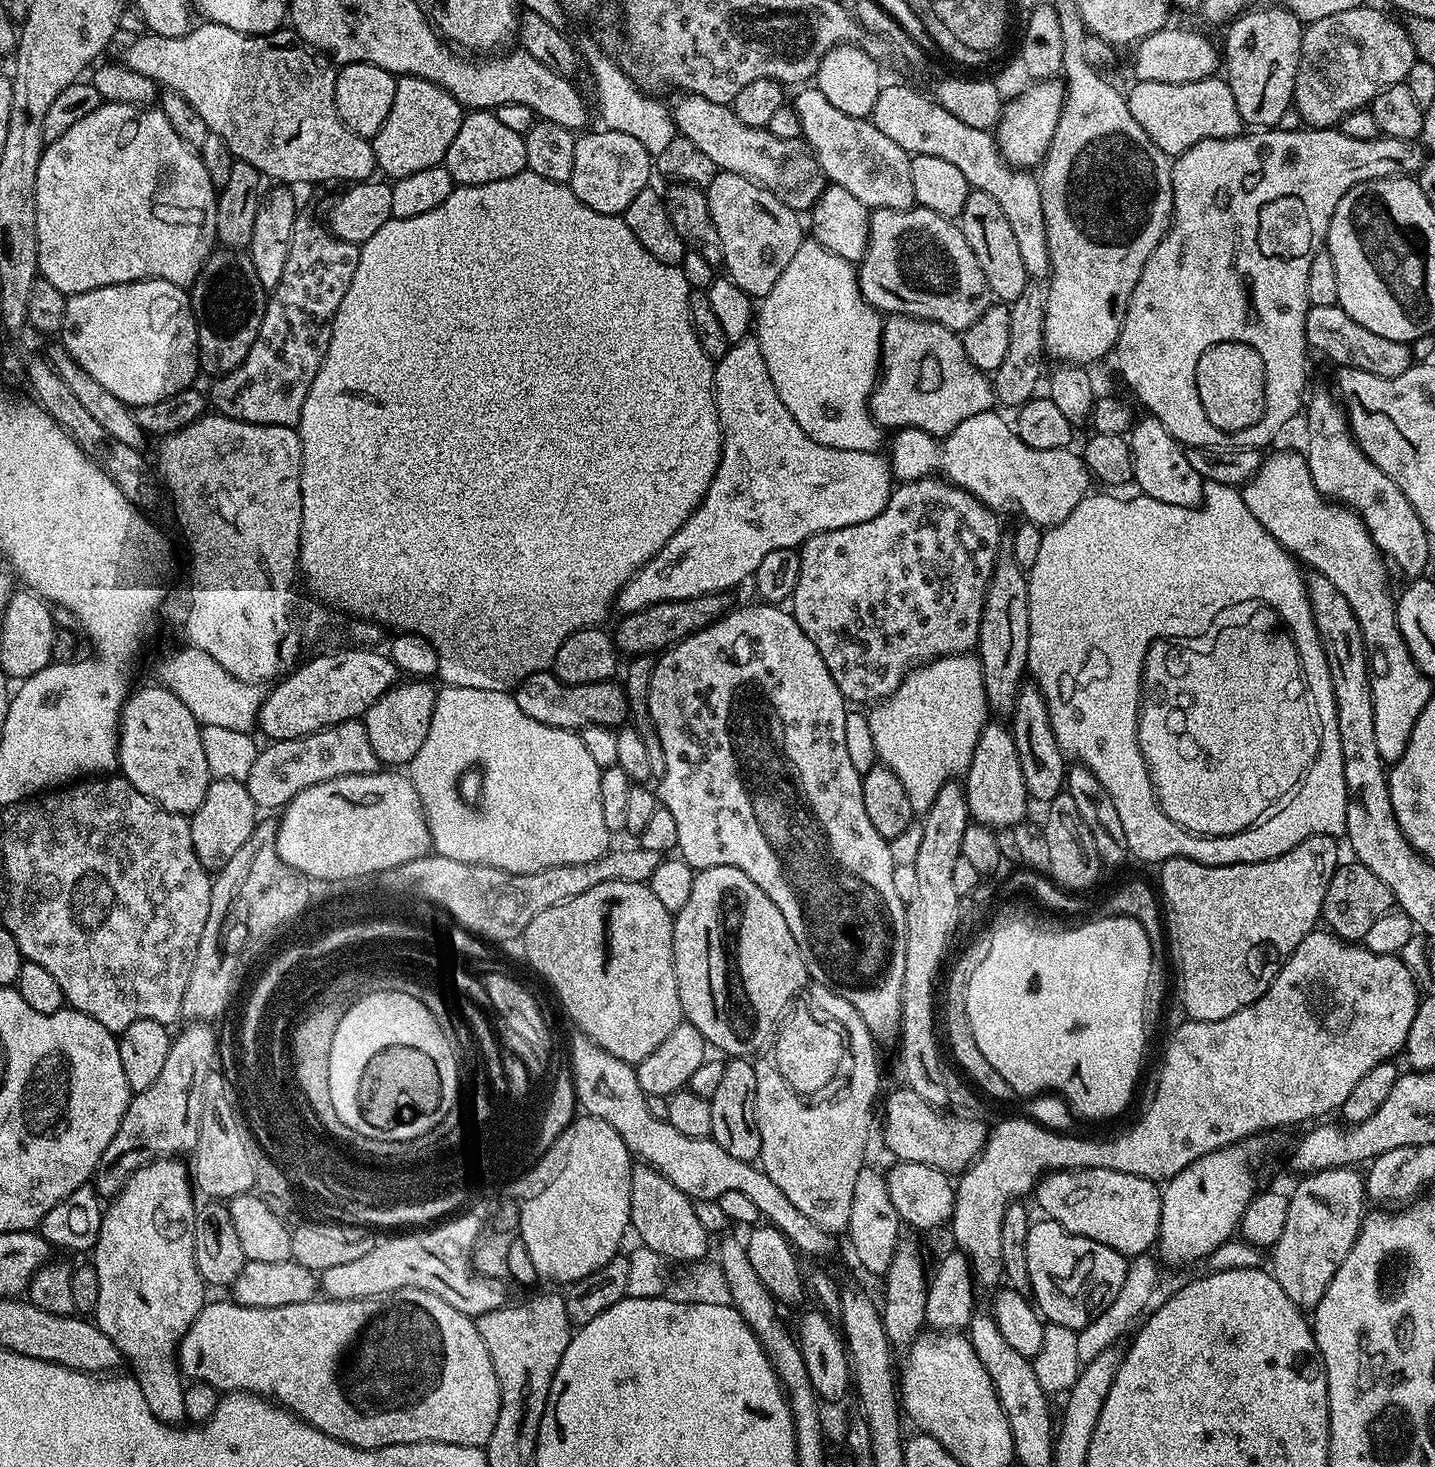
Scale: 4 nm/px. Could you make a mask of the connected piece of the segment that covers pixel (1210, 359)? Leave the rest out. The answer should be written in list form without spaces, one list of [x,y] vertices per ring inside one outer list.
[[[1236,344],[1212,348],[1198,366],[1200,394],[1210,420],[1218,428],[1234,432],[1234,436],[1254,430],[1264,422],[1268,414],[1268,382],[1268,368],[1262,366],[1260,356]]]

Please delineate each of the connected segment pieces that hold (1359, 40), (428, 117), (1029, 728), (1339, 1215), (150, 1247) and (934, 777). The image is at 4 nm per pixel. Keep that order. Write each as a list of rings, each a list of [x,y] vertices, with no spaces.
[[[1361,6],[1354,10],[1342,10],[1342,14],[1330,14],[1330,18],[1318,18],[1317,20],[1313,20],[1303,29],[1300,37],[1300,61],[1298,62],[1298,74],[1294,82],[1294,94],[1292,95],[1292,103],[1295,111],[1300,111],[1301,118],[1305,120],[1301,121],[1309,128],[1335,128],[1345,116],[1360,109],[1367,109],[1369,105],[1371,105],[1372,99],[1376,97],[1382,89],[1388,88],[1392,84],[1405,83],[1410,74],[1410,66],[1414,66],[1415,61],[1416,51],[1410,42],[1410,34],[1408,33],[1407,27],[1405,27],[1401,21],[1399,24],[1394,17],[1387,16],[1386,13],[1379,12],[1376,8]]]
[[[417,76],[399,77],[394,106],[390,106],[386,122],[382,122],[378,134],[370,140],[377,169],[398,181],[406,178],[406,174],[418,174],[418,170],[441,167],[465,115],[465,109],[442,86]]]
[[[1028,682],[1021,687],[1020,693],[1016,695],[1016,708],[1010,717],[1012,737],[1018,750],[1018,762],[1022,766],[1022,778],[1026,782],[1026,790],[1033,801],[1041,800],[1047,802],[1053,800],[1059,792],[1066,788],[1066,757],[1064,751],[1058,746],[1054,730],[1050,726],[1050,704],[1046,696],[1040,692],[1035,683]]]
[[[1355,1167],[1327,1168],[1321,1172],[1305,1175],[1296,1184],[1296,1189],[1288,1196],[1286,1227],[1282,1229],[1282,1238],[1270,1250],[1272,1277],[1286,1290],[1286,1298],[1294,1302],[1301,1310],[1315,1310],[1318,1302],[1326,1294],[1338,1266],[1354,1246],[1356,1235],[1360,1232],[1360,1222],[1366,1215],[1366,1180]]]
[[[157,1158],[151,1160],[148,1164],[143,1164],[137,1172],[131,1173],[127,1177],[128,1181],[124,1184],[124,1189],[116,1196],[116,1201],[112,1205],[107,1205],[104,1217],[102,1218],[102,1226],[98,1234],[98,1242],[95,1248],[90,1252],[90,1263],[98,1270],[98,1306],[94,1313],[94,1322],[102,1330],[102,1334],[106,1334],[106,1338],[110,1338],[110,1342],[114,1342],[114,1346],[121,1354],[125,1361],[132,1363],[130,1369],[131,1375],[140,1383],[142,1390],[142,1398],[146,1398],[146,1403],[150,1405],[150,1412],[154,1414],[154,1418],[158,1418],[164,1424],[173,1426],[179,1425],[185,1419],[184,1411],[186,1410],[186,1402],[184,1401],[185,1381],[182,1379],[180,1365],[178,1363],[178,1349],[182,1338],[186,1334],[186,1330],[190,1330],[190,1326],[194,1322],[194,1318],[198,1318],[198,1314],[206,1303],[204,1291],[206,1285],[202,1274],[198,1274],[198,1266],[194,1258],[194,1230],[196,1229],[196,1213],[198,1211],[197,1201],[192,1201],[192,1192],[194,1196],[194,1184],[190,1179],[190,1168],[187,1163],[183,1164],[180,1158]]]
[[[961,654],[958,656],[941,656],[938,660],[929,660],[928,663],[921,664],[919,668],[912,669],[894,690],[894,694],[889,696],[883,703],[877,703],[869,712],[872,713],[868,716],[868,732],[874,738],[872,744],[876,747],[877,754],[880,755],[877,756],[879,763],[885,764],[890,770],[894,770],[894,774],[898,774],[902,787],[906,790],[906,798],[910,798],[910,806],[913,813],[923,814],[928,812],[934,802],[934,798],[938,798],[938,790],[942,790],[944,784],[955,781],[967,773],[970,762],[974,758],[974,750],[978,746],[978,738],[982,734],[986,721],[989,719],[988,703],[982,698],[979,659],[972,654]]]

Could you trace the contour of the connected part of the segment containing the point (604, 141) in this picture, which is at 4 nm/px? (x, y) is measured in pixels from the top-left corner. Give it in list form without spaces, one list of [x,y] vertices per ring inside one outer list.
[[[608,128],[600,132],[592,131],[585,131],[576,137],[570,187],[579,200],[590,206],[590,210],[618,216],[626,210],[626,206],[630,206],[630,202],[634,202],[637,194],[642,194],[642,190],[649,187],[651,180],[648,179],[652,172],[654,176],[654,156],[629,134]]]

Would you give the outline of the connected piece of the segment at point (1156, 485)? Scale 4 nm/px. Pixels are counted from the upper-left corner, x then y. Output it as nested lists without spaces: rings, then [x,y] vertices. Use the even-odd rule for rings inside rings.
[[[1150,415],[1143,417],[1144,421],[1133,423],[1126,439],[1132,451],[1132,480],[1141,489],[1143,495],[1154,498],[1161,506],[1173,508],[1186,506],[1198,508],[1204,502],[1206,495],[1205,481],[1200,479],[1198,470],[1190,466],[1187,451],[1175,438]]]

